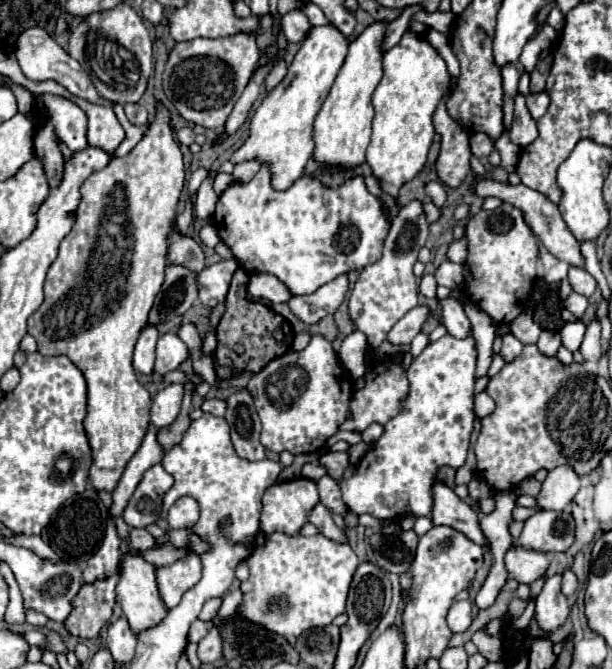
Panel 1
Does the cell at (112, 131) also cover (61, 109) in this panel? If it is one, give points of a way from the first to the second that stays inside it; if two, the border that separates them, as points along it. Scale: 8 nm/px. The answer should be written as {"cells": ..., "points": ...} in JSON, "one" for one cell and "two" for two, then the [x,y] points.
{"cells":"two","points":[[72,102],[75,102],[85,112],[85,117],[87,117],[87,141],[89,145]]}

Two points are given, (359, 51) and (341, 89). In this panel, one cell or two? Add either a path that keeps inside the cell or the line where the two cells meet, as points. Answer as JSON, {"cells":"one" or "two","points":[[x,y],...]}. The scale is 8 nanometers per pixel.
{"cells":"one","points":[[352,70]]}

